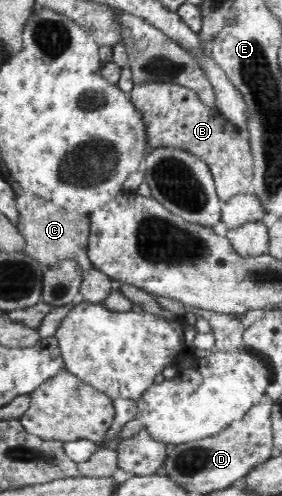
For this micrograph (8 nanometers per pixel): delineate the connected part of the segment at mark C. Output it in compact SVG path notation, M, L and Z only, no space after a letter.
M29 191L17 193L16 207L19 211L19 221L16 227L21 235L25 236L27 246L25 246L24 252L31 258L38 260L46 268L53 267L65 259L76 260L80 264L83 273L93 268L87 254L89 214L65 209Z

